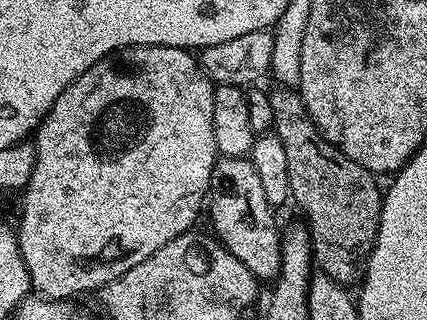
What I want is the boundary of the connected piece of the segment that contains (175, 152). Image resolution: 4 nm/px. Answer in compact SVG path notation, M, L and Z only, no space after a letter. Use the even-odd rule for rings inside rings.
M151 45L151 46L150 46L150 47L135 47L135 48L132 48L132 50L130 50L130 51L129 51L129 52L128 52L128 55L129 55L129 71L113 71L113 67L112 67L112 65L111 65L111 64L109 64L109 61L102 61L102 62L100 62L100 63L96 63L96 64L95 64L95 66L94 66L94 67L92 67L92 68L91 68L91 69L87 69L87 70L86 70L86 71L84 71L84 73L82 73L82 75L81 75L81 76L80 76L80 77L78 77L78 79L77 79L77 80L76 80L76 81L75 81L75 82L73 82L73 83L72 83L72 84L71 84L71 85L67 85L67 89L63 89L63 93L59 93L59 97L58 97L58 98L57 98L57 99L56 99L56 101L54 101L54 103L53 103L53 104L52 104L52 105L51 105L51 109L50 109L50 110L49 110L49 112L47 112L47 114L46 114L46 115L45 115L45 118L44 118L44 119L42 119L42 120L41 120L41 122L40 122L40 124L39 124L39 126L38 126L38 128L37 128L37 130L36 130L36 132L35 132L35 142L36 142L36 145L37 145L37 156L36 156L36 157L35 157L35 173L31 173L31 181L30 181L30 182L29 182L29 184L28 184L28 185L26 185L26 187L25 187L25 190L24 190L24 192L23 192L23 198L25 198L25 204L23 204L23 205L22 205L22 207L21 207L21 227L20 227L20 226L18 226L18 227L17 227L17 228L16 228L16 232L17 232L17 244L18 244L18 245L19 245L19 249L20 249L20 250L21 250L21 256L22 256L22 257L23 257L23 261L24 261L24 262L25 262L25 264L26 264L26 265L27 265L27 273L28 273L28 274L29 274L29 281L30 281L30 284L31 284L31 287L32 287L32 290L33 290L33 291L34 291L34 292L36 292L36 294L37 294L37 295L38 295L38 296L40 296L40 298L42 298L42 299L51 299L51 300L54 300L54 301L67 301L67 300L70 300L70 299L71 299L71 298L72 298L72 297L77 297L77 296L73 296L73 295L81 295L81 294L83 294L83 293L84 293L84 291L93 291L93 290L94 290L94 291L93 291L93 292L96 292L96 291L97 291L97 290L98 290L98 289L100 289L100 288L102 288L102 287L106 287L106 285L108 285L108 284L109 284L109 283L110 283L110 282L111 282L111 281L115 281L115 280L116 280L116 279L118 279L118 278L119 278L119 277L123 277L123 273L127 273L127 269L135 269L135 265L139 265L139 261L147 261L147 257L151 257L151 253L155 253L155 249L163 249L163 245L167 245L167 241L171 241L171 240L172 240L172 239L174 239L174 238L175 238L175 237L179 237L179 236L180 236L180 235L181 235L181 234L182 234L182 233L184 233L184 232L185 232L185 231L188 231L188 230L190 230L190 228L192 228L192 227L193 227L193 226L194 226L194 224L193 224L193 222L195 222L195 221L196 221L196 219L197 219L197 214L199 214L199 213L200 213L200 211L201 211L201 213L202 213L202 211L203 211L203 204L204 204L204 203L205 203L205 202L206 202L206 199L207 199L207 196L208 196L208 194L209 194L209 182L210 182L210 181L211 181L211 177L212 177L212 176L213 176L213 166L214 166L214 165L215 165L215 164L216 164L216 163L217 163L217 161L218 161L218 158L219 158L219 152L218 152L218 149L217 149L217 146L216 146L216 145L215 145L215 129L214 129L214 128L213 128L213 126L212 126L212 125L211 125L211 113L212 113L212 112L213 112L213 89L214 89L214 86L215 86L215 84L214 84L214 82L213 82L213 80L212 80L212 79L210 79L210 78L209 78L209 76L208 76L208 75L206 75L206 74L205 74L205 72L204 72L204 70L203 70L203 68L202 68L202 66L201 66L201 64L200 64L200 62L199 62L199 59L198 59L198 56L197 56L197 55L196 55L196 54L194 54L194 52L193 52L193 51L192 51L192 50L189 50L189 49L186 49L186 48L184 48L184 47L168 47L168 46L167 46L167 45Z

